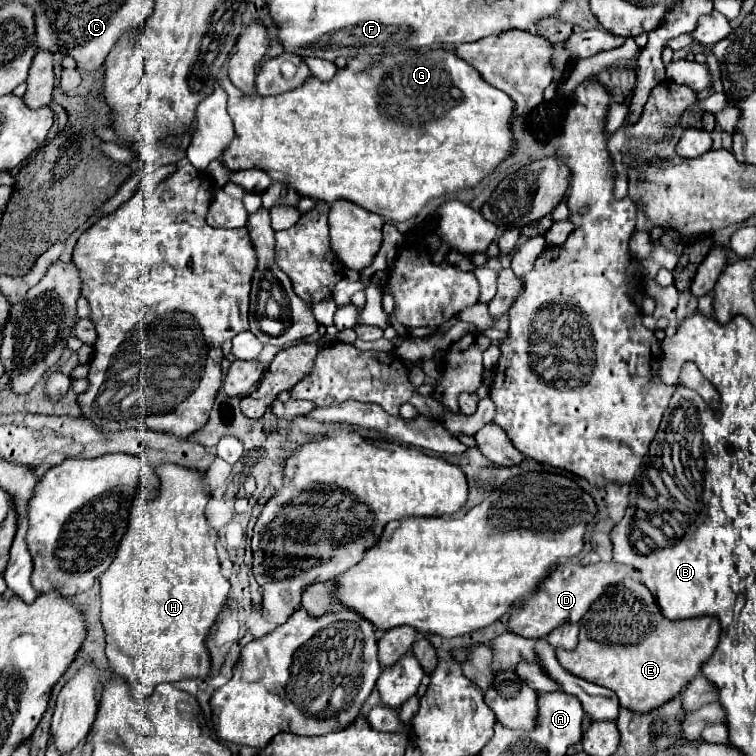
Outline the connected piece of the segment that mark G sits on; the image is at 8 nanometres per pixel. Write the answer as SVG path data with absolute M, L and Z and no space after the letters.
M413 48L413 50L407 50L407 52L395 54L393 58L391 56L379 56L377 62L363 64L363 68L369 68L369 70L359 70L359 68L351 68L351 66L347 66L343 70L337 70L333 80L329 80L329 82L321 82L319 78L309 76L303 86L299 86L291 92L285 92L285 94L277 94L277 96L259 96L259 94L245 96L229 82L229 78L225 78L225 92L229 94L229 114L231 114L233 124L235 124L235 138L231 140L229 148L223 154L223 164L229 170L259 168L259 170L265 170L275 182L287 182L301 196L311 196L311 198L323 200L327 204L331 204L339 198L345 198L345 200L351 200L351 202L363 206L369 212L375 212L375 214L383 216L385 220L405 222L405 220L415 218L431 198L441 196L443 192L445 194L447 192L459 192L463 188L477 186L501 162L505 162L507 158L513 156L515 140L513 140L513 130L511 128L513 128L513 116L515 116L515 102L505 92L501 92L497 88L491 88L477 74L475 68L471 68L467 62L463 62L453 52L447 52L447 50L417 52Z

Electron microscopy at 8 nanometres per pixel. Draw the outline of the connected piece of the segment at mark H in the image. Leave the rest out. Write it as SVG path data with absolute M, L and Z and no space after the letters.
M161 464L161 466L157 466L155 472L161 478L161 496L155 498L155 500L147 500L143 496L135 500L135 508L131 512L131 522L129 522L129 528L127 528L127 534L121 540L121 546L117 550L115 560L111 562L111 568L101 576L101 624L103 624L103 630L105 630L105 642L107 642L105 654L107 654L107 660L111 664L113 674L127 682L127 686L131 688L131 696L135 696L135 698L151 696L155 686L163 684L163 682L175 684L179 680L189 680L189 678L205 680L209 676L209 672L211 672L211 656L209 656L205 640L207 640L209 630L215 626L217 616L221 614L223 606L227 604L227 596L229 596L229 582L221 574L219 556L217 556L217 548L215 548L219 536L209 526L209 522L205 518L205 504L207 504L209 496L205 492L205 486L203 486L203 480L201 480L199 472L193 472L193 470L175 466L175 464Z

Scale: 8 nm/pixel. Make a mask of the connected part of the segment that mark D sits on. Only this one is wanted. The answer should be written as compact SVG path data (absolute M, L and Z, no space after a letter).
M567 560L565 564L557 566L555 572L551 572L551 576L523 604L521 610L511 614L509 630L523 638L545 638L547 634L551 634L551 630L567 622L577 624L583 618L583 614L591 608L591 602L595 602L595 598L599 598L599 594L603 594L607 586L613 586L613 582L623 582L623 578L639 580L639 572L619 562L597 562L583 566L579 560Z

